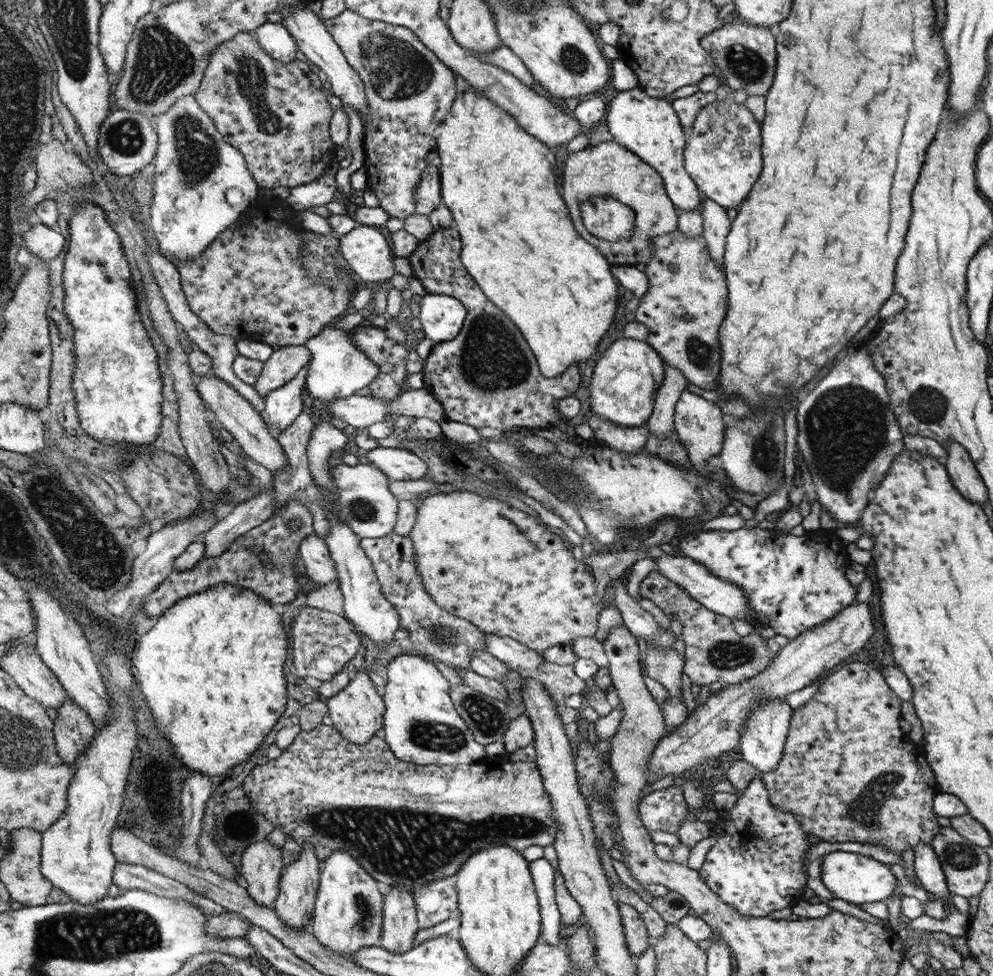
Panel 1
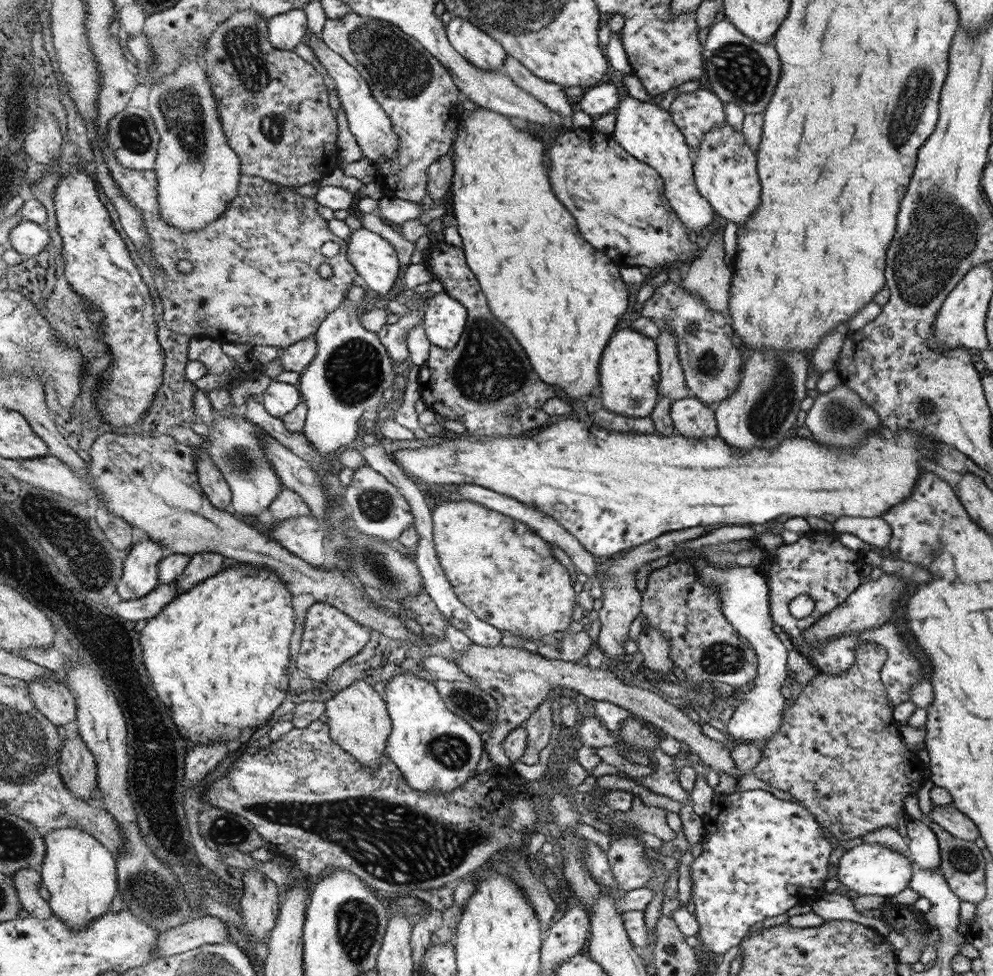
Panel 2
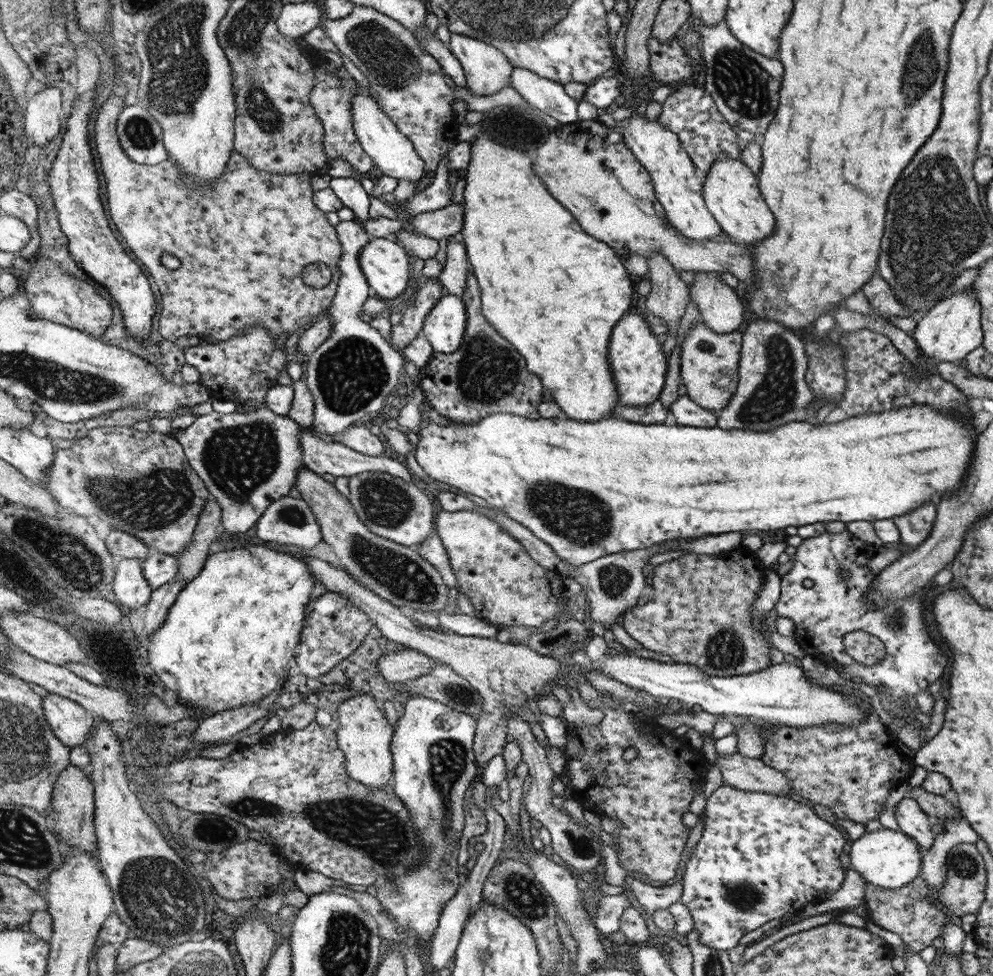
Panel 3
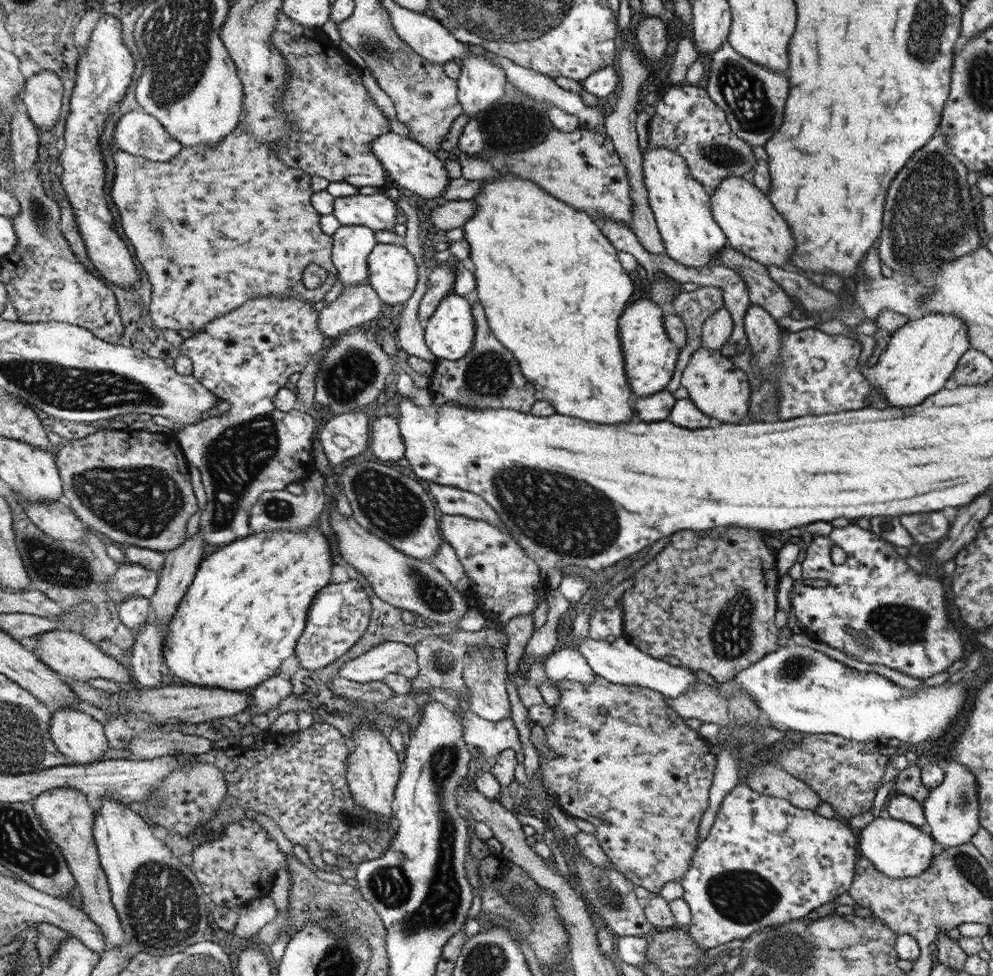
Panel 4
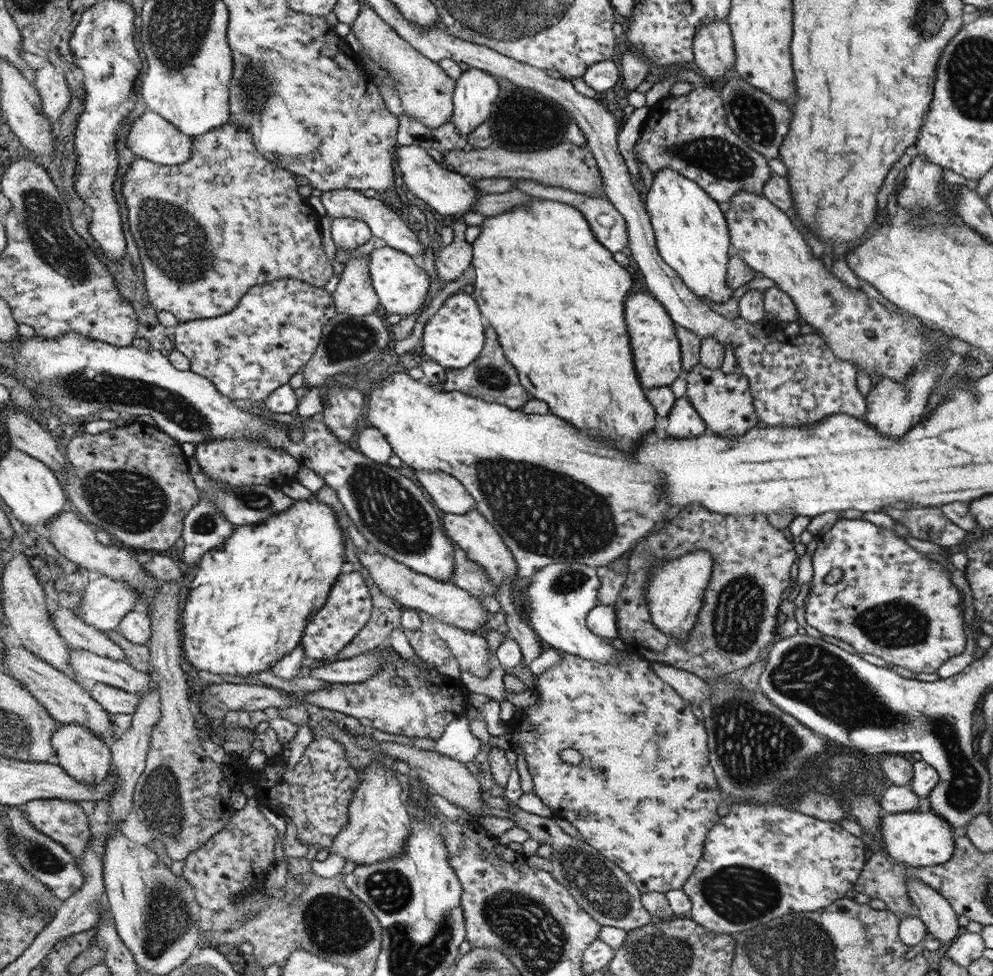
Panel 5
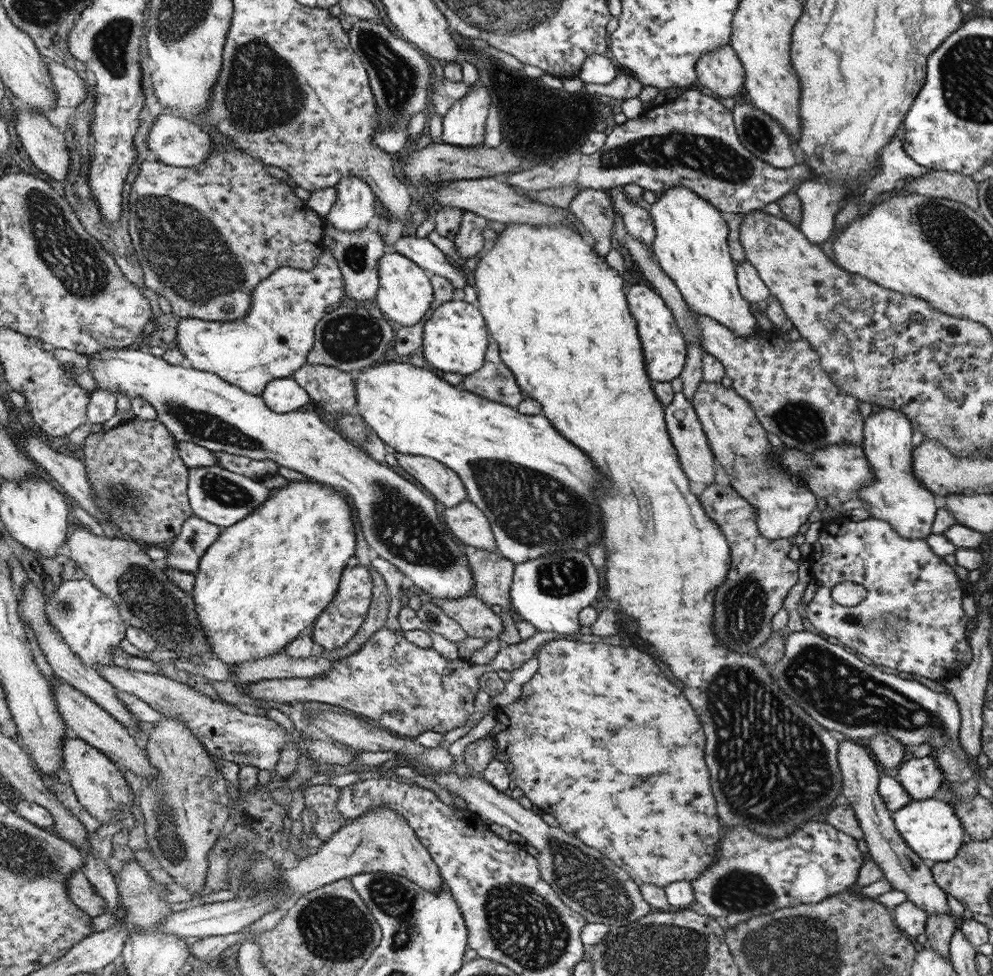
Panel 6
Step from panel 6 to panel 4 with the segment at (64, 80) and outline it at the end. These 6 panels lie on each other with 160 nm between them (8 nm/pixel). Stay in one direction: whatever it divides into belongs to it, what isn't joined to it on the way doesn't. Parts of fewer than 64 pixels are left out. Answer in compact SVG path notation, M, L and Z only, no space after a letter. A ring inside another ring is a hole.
M50 70L32 74L25 82L23 101L29 107L30 120L40 130L50 130L62 112L62 79Z

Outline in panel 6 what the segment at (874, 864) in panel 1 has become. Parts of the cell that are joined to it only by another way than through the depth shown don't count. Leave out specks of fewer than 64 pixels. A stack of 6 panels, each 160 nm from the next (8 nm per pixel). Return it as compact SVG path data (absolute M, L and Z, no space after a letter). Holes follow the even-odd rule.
M934 797L911 800L906 806L894 811L893 821L904 842L923 860L946 862L952 860L961 849L965 832L954 805L948 801Z

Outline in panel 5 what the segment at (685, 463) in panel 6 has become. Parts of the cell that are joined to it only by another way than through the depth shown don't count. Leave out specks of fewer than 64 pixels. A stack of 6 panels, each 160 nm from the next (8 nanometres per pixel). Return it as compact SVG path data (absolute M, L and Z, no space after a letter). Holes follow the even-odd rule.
M686 396L677 398L673 411L669 413L666 434L680 438L696 438L707 429L706 423L700 418Z

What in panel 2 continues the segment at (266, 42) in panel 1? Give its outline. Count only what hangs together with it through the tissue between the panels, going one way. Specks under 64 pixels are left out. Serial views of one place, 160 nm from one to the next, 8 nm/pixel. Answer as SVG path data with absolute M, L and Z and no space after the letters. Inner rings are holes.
M295 8L277 14L269 20L269 40L277 48L292 51L307 32L307 16L303 10Z

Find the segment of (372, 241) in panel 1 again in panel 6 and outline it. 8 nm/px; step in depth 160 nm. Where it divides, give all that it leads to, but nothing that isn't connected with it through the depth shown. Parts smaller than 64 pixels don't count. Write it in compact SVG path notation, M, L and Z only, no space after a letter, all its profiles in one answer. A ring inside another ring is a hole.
M386 253L380 260L381 288L376 298L376 306L380 308L388 320L399 322L402 326L414 326L430 308L432 285L424 270L409 257L400 253Z

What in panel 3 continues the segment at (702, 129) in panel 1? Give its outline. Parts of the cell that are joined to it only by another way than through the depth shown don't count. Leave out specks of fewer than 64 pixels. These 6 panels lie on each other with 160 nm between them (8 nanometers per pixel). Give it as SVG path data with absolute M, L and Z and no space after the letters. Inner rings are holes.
M728 156L716 158L711 171L706 174L705 200L721 229L731 236L732 241L761 243L774 232L774 216L763 200L757 176L741 160Z

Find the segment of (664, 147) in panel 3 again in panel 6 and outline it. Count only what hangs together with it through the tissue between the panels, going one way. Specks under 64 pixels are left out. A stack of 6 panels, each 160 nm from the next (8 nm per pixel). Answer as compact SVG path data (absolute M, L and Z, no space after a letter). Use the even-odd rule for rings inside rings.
M678 185L659 194L656 202L649 208L649 214L655 226L655 239L652 246L654 257L662 271L679 288L690 310L717 320L735 335L741 337L755 335L757 322L750 310L750 302L739 291L736 269L727 243L730 230L722 213L709 201L698 197L693 189Z

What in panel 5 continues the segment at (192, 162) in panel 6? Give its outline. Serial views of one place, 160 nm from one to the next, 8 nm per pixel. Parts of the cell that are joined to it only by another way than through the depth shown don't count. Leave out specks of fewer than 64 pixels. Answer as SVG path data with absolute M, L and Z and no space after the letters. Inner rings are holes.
M154 111L143 112L132 124L132 128L124 132L123 141L136 157L153 161L155 164L176 166L184 164L192 158L194 137L186 136L165 117Z

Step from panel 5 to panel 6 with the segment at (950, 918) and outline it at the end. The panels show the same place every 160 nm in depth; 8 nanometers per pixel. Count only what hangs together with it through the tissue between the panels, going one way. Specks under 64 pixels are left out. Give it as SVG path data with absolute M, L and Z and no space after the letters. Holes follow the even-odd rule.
M837 736L838 762L843 778L842 793L848 799L848 804L854 809L860 828L863 830L863 838L868 846L868 858L878 863L882 869L883 878L891 882L892 888L906 893L907 900L913 902L918 908L927 912L947 912L952 914L946 894L938 887L933 879L931 868L924 864L920 858L897 832L893 817L879 795L878 768L872 759L871 752L867 747L854 742L849 738Z

